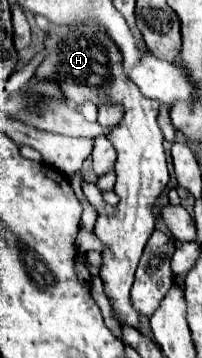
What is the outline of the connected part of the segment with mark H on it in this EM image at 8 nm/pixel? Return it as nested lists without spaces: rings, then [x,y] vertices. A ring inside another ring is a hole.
[[[52,25],[50,33],[44,39],[44,49],[46,49],[46,55],[38,65],[38,69],[34,71],[34,77],[38,81],[48,79],[48,81],[60,83],[60,91],[64,99],[74,101],[76,105],[82,105],[92,99],[96,105],[124,107],[124,119],[118,123],[118,127],[114,127],[108,133],[108,139],[112,141],[118,153],[114,191],[120,197],[120,201],[116,205],[114,215],[98,215],[94,235],[106,247],[102,251],[100,279],[104,283],[104,293],[114,309],[114,317],[120,321],[120,325],[136,327],[136,323],[140,321],[140,315],[132,311],[128,295],[134,281],[136,265],[142,257],[142,249],[154,231],[154,213],[152,213],[154,203],[158,201],[158,197],[162,195],[170,179],[168,167],[166,167],[166,155],[162,147],[164,137],[156,121],[160,103],[140,93],[134,81],[124,73],[120,49],[96,25],[92,27],[90,25],[76,25],[76,27]]]

